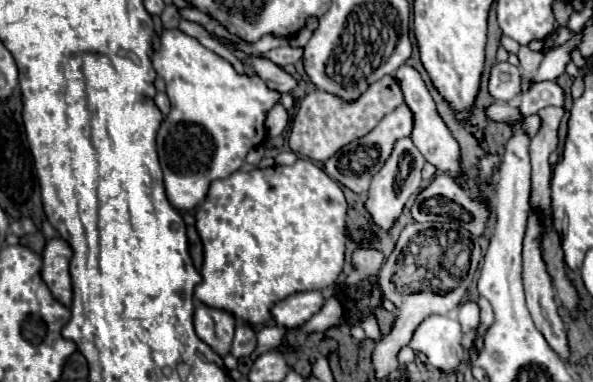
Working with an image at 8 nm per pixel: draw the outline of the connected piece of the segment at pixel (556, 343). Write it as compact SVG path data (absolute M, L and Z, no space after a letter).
M529 216L529 224L527 224L527 232L525 232L525 242L523 242L523 286L525 286L525 298L527 298L527 308L531 312L531 318L537 326L537 330L545 336L547 344L557 352L557 356L565 362L571 364L571 346L569 346L569 338L567 338L567 330L563 324L563 318L557 312L557 302L555 302L555 290L553 290L553 282L545 270L545 262L541 258L541 250L539 250L539 236L543 234L543 224L539 222L537 216Z

